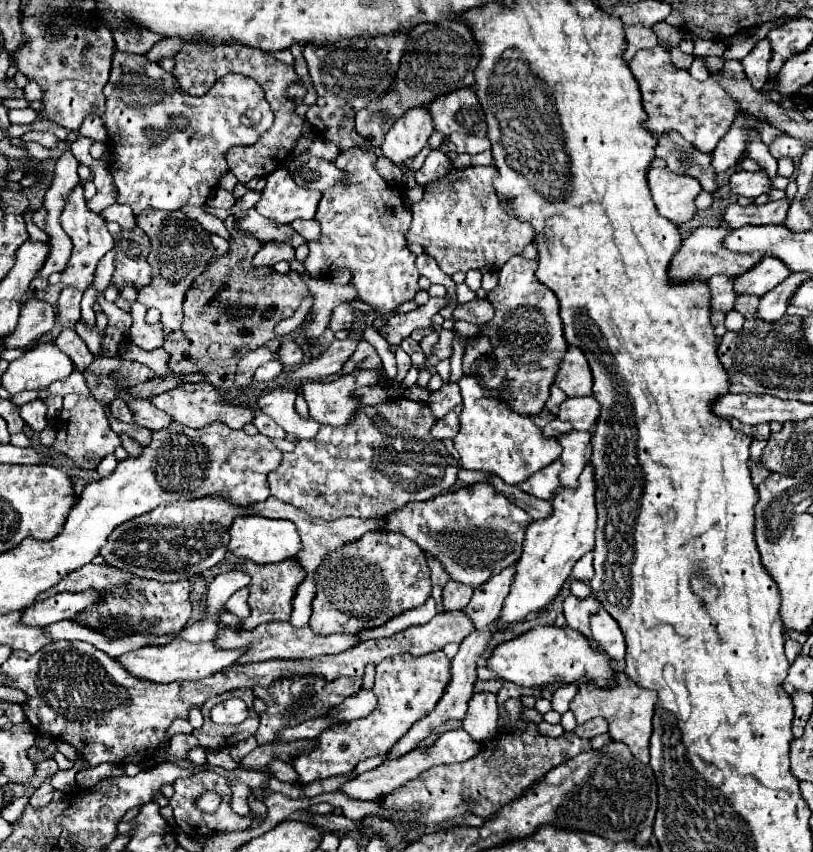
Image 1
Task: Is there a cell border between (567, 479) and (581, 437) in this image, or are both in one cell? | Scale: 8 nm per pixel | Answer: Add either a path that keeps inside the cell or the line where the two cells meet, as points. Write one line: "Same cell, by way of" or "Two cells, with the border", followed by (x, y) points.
Same cell, by way of (577, 444)

